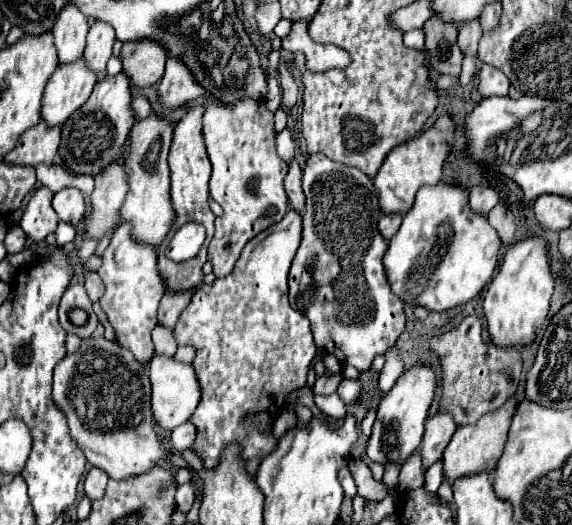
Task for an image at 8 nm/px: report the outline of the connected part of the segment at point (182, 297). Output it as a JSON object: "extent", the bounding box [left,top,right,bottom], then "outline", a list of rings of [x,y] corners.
{"extent":[158,290,194,328],"outline":[[[166,290],[166,294],[160,300],[160,308],[158,308],[158,322],[168,328],[174,328],[178,316],[190,302],[192,294],[194,294],[194,290],[182,290],[182,292]]]}

